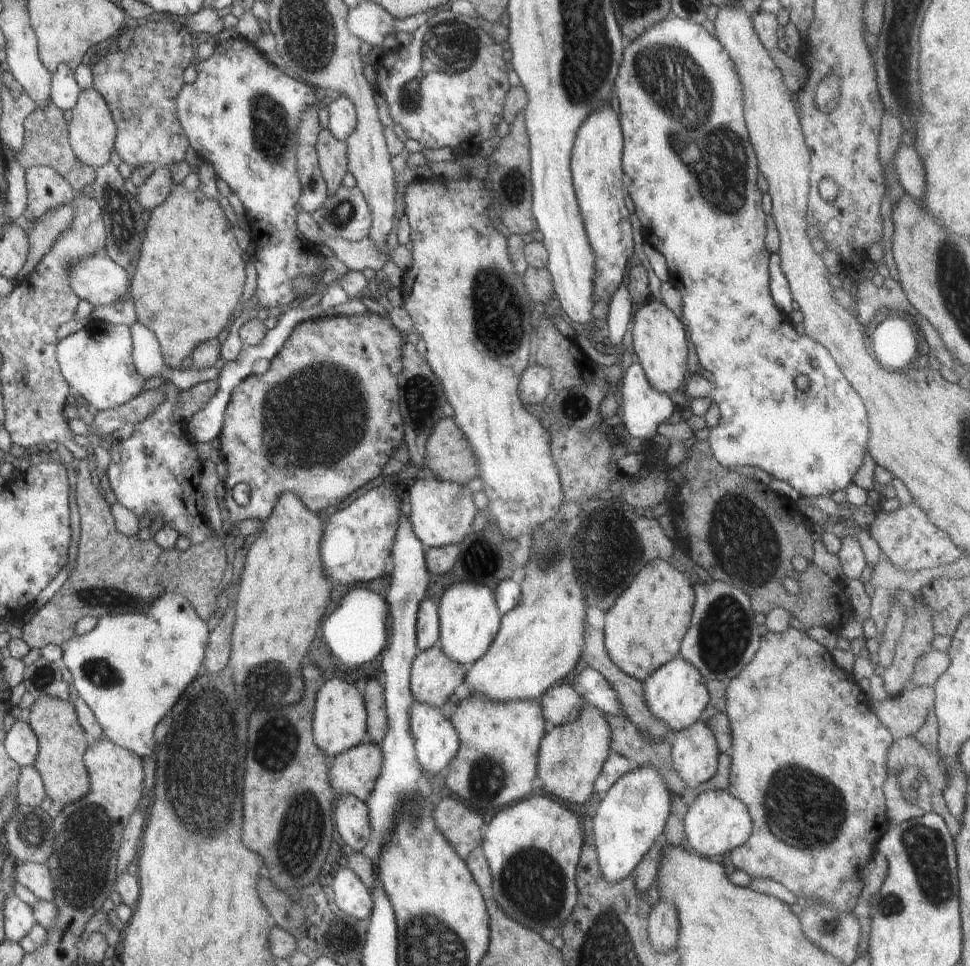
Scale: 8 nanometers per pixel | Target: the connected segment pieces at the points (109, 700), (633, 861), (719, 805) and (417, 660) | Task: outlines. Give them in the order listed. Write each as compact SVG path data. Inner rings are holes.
M174 592L160 593L157 598L154 598L150 603L150 608L142 608L140 611L124 613L124 614L108 614L98 620L95 620L92 632L88 634L82 634L78 636L74 634L69 640L63 644L62 663L72 673L72 685L78 691L79 698L82 699L86 706L91 707L95 713L95 717L99 719L100 726L103 727L105 738L112 740L116 746L124 746L128 750L132 750L134 754L140 756L153 756L156 753L158 744L153 739L153 733L156 725L166 712L170 711L171 708L178 702L182 692L188 688L194 682L196 676L199 675L200 667L204 662L206 656L206 646L208 646L208 637L210 634L210 628L206 625L206 622L201 619L194 608L190 605L190 602L181 596L180 594L174 594Z
M633 766L602 797L598 810L591 818L592 840L598 856L598 868L606 882L614 884L630 875L644 854L663 839L664 825L672 808L670 791L654 766Z
M727 789L701 792L688 803L684 817L686 845L701 857L728 856L731 850L742 846L752 832L751 816L742 800L732 796Z
M434 646L428 650L423 650L416 654L411 664L409 685L411 695L414 696L416 703L424 702L430 704L432 708L441 708L453 694L454 689L464 682L466 669L462 664L450 660L441 646Z

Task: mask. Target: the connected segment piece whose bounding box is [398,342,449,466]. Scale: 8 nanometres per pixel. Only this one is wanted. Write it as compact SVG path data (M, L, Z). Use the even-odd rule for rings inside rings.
M410 342L404 344L402 350L403 369L398 378L398 390L400 390L400 412L404 422L404 442L408 448L408 454L414 462L414 466L426 464L426 442L432 434L432 426L438 424L448 413L448 402L445 398L442 382L432 372L428 362L420 356L416 346Z

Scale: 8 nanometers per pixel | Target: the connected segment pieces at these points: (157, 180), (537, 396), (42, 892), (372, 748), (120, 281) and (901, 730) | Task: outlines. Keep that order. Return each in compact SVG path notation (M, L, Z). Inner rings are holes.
M156 167L156 170L136 188L136 199L145 211L160 206L172 190L172 174L167 167Z
M540 364L530 365L519 380L518 396L523 404L543 404L551 390L551 371Z
M19 862L15 872L16 882L28 888L36 898L52 902L56 896L56 886L52 882L50 870L43 864Z
M367 739L331 758L328 780L336 797L352 794L366 802L380 776L382 762L382 748Z
M92 254L70 268L72 290L93 305L124 301L131 292L131 270L124 269L105 254Z
M916 686L904 690L897 700L889 698L880 702L878 708L874 708L874 714L896 741L904 736L913 736L924 726L934 700L936 694L933 687Z

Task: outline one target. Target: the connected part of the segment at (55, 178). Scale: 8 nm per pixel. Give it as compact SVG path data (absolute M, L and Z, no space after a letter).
M40 165L26 170L25 179L28 196L23 217L28 221L37 221L50 210L73 202L76 192L49 166Z

